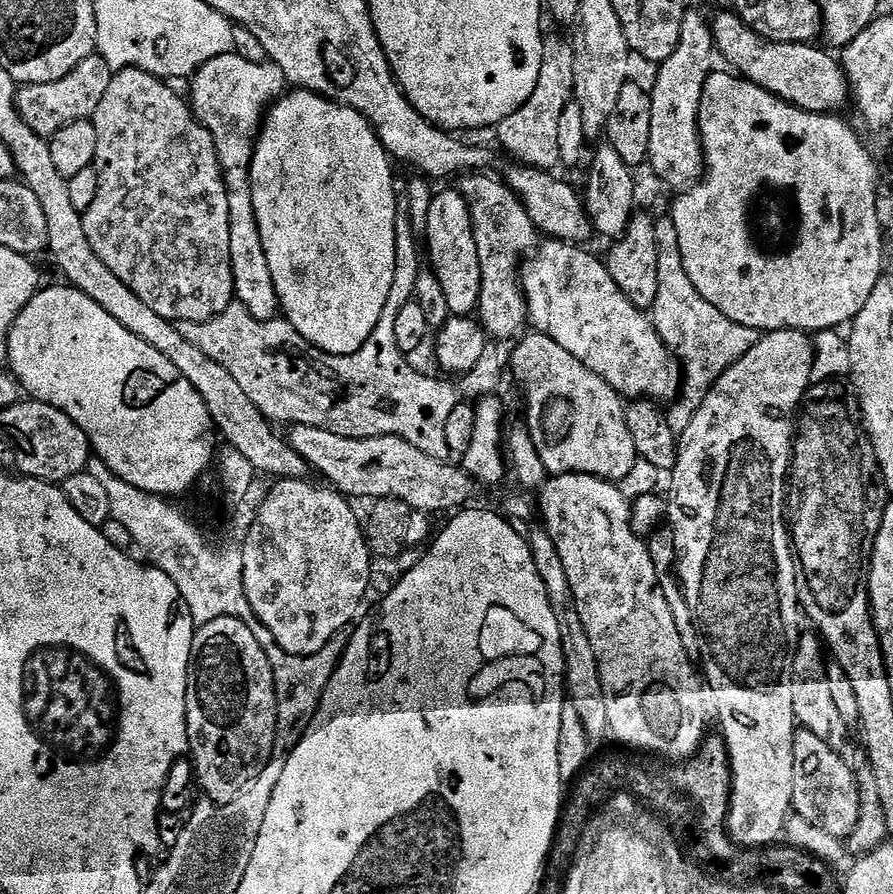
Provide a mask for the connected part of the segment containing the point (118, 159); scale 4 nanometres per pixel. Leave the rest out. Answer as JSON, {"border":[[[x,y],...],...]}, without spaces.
{"border":[[[131,66],[115,73],[105,83],[103,91],[99,93],[98,99],[95,101],[96,113],[90,116],[93,128],[96,131],[96,149],[94,153],[94,168],[96,170],[96,190],[90,204],[83,209],[84,229],[86,230],[86,238],[90,238],[90,246],[94,246],[94,254],[98,254],[98,258],[102,258],[102,262],[106,262],[106,266],[110,266],[110,270],[114,270],[114,274],[118,274],[118,278],[126,286],[130,286],[130,290],[134,290],[134,294],[138,294],[140,300],[146,302],[146,306],[150,306],[153,310],[161,314],[172,314],[168,312],[200,312],[204,314],[211,313],[213,310],[219,309],[233,299],[236,279],[232,277],[232,255],[230,254],[230,202],[228,201],[228,188],[224,185],[224,173],[220,166],[220,155],[216,152],[216,139],[213,138],[211,130],[204,127],[200,123],[191,103],[187,99],[184,100],[171,88],[168,84],[163,84],[156,76],[151,76],[148,72],[143,72],[138,66]]]}

